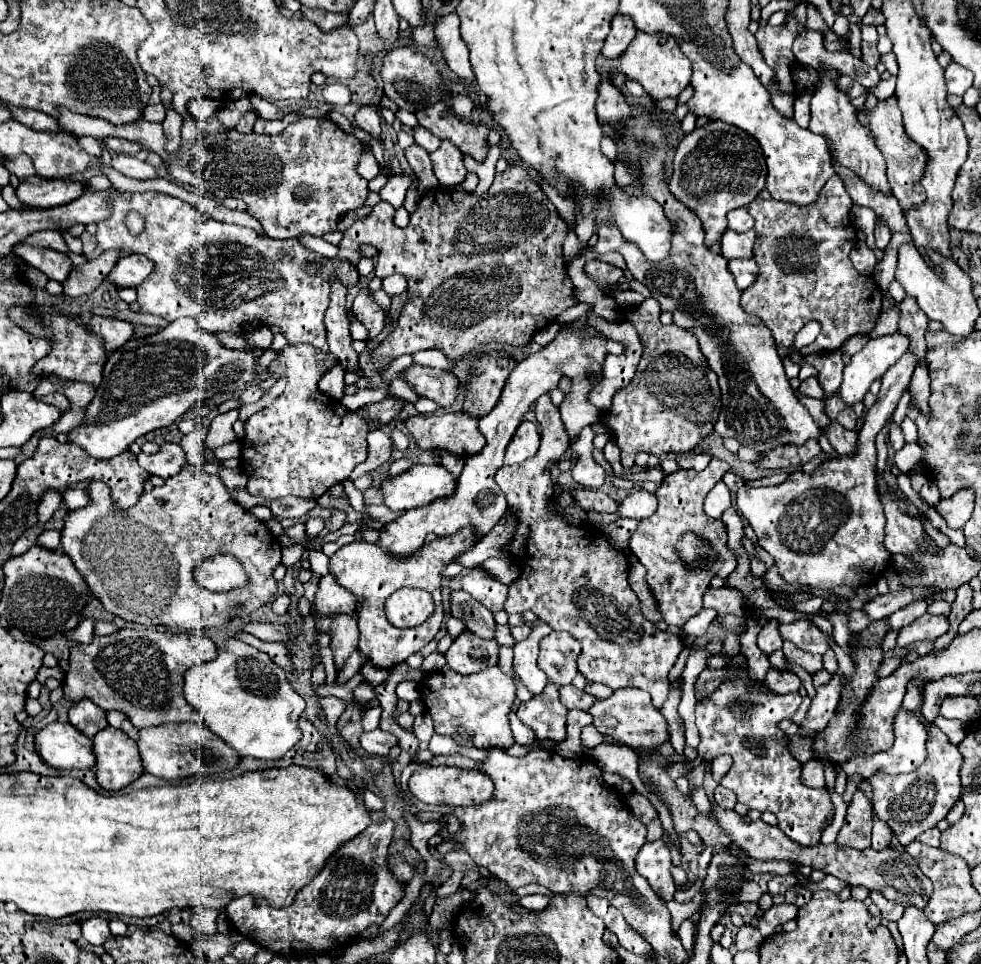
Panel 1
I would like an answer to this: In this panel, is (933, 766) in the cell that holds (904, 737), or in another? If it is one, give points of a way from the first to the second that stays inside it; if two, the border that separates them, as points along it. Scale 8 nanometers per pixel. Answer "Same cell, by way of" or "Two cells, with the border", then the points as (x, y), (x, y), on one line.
Two cells, with the border (868, 779), (879, 772), (892, 775), (914, 772), (925, 761), (927, 755), (926, 743), (928, 732), (924, 723)

